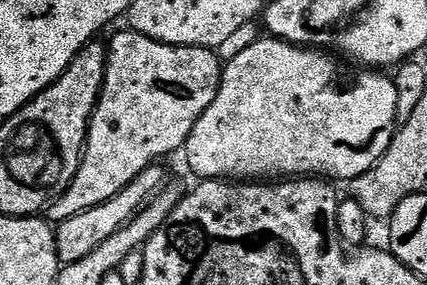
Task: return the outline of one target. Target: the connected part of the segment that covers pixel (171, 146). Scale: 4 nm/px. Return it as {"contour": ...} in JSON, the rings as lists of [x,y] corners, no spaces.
{"contour":[[[123,30],[123,34],[116,35],[108,42],[106,79],[98,98],[98,107],[90,117],[82,163],[66,193],[50,203],[48,218],[51,223],[63,222],[96,204],[104,204],[104,200],[112,200],[112,196],[132,184],[132,180],[136,180],[140,172],[161,163],[161,158],[166,158],[177,150],[179,153],[189,140],[192,128],[196,128],[196,120],[204,116],[204,112],[218,95],[224,66],[213,49],[205,46],[169,46],[138,34],[135,30]]]}

